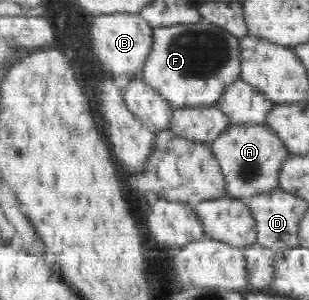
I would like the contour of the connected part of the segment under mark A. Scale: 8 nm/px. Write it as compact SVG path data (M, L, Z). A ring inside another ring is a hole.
M264 123L230 126L211 142L211 154L215 156L220 175L225 178L224 195L246 200L278 187L279 169L290 153L276 133Z

